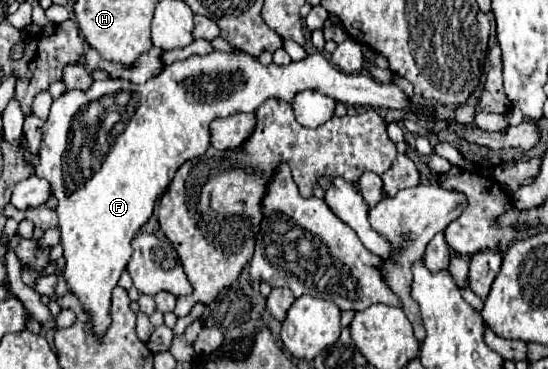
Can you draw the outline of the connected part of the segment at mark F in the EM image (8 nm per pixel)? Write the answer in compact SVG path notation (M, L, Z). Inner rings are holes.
M212 51L204 57L192 55L184 61L176 61L158 77L148 79L144 85L134 85L122 79L106 79L94 81L88 91L72 89L54 99L50 117L42 127L42 147L38 153L40 163L36 165L36 175L50 181L52 195L58 199L58 231L66 259L64 279L70 293L78 297L84 313L88 313L86 325L98 341L102 335L106 335L112 323L110 299L132 255L132 237L150 219L156 199L164 195L178 167L188 159L200 157L208 149L210 121L238 111L256 111L268 97L278 97L292 103L294 95L302 89L320 91L350 107L370 105L372 109L398 109L402 113L410 111L414 115L428 117L436 115L436 105L408 99L408 95L404 95L404 91L394 83L374 81L368 73L342 73L320 53L312 53L304 61L292 61L284 67L274 63L264 67L258 63L258 59L242 51ZM118 91L130 91L134 97L138 95L134 115L120 137L116 137L110 153L104 159L104 167L100 167L80 189L66 191L62 159L68 147L72 117L84 103Z

